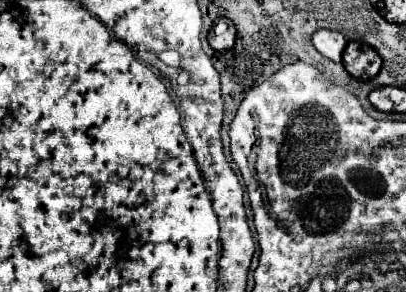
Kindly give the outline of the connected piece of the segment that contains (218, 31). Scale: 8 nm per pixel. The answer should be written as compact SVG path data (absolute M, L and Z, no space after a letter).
M220 18L212 26L212 30L208 34L208 42L216 52L228 52L236 44L236 28L234 28L234 24L230 20L226 20L226 18Z

